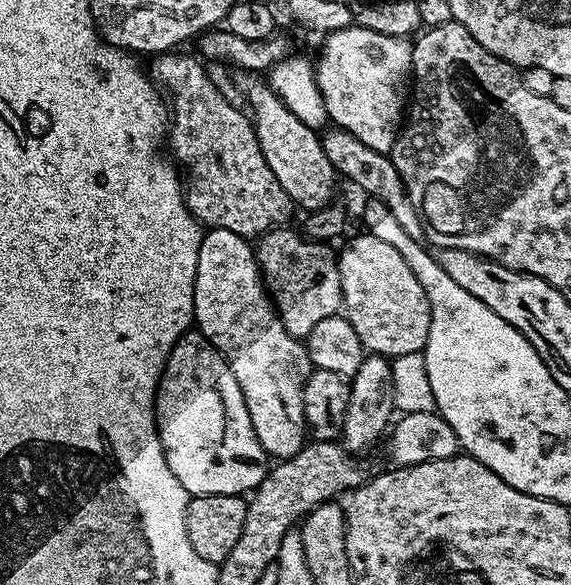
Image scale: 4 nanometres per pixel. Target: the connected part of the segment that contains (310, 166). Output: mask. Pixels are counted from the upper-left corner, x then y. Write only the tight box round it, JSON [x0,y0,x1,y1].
[241,73,336,213]

